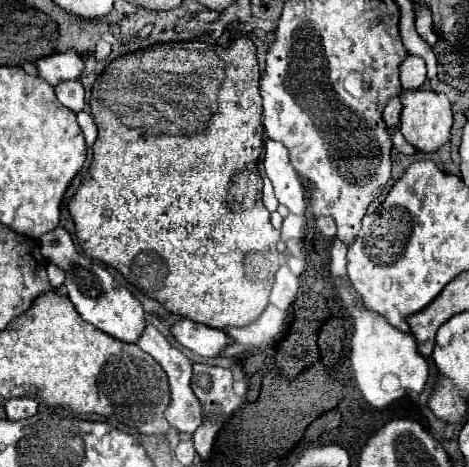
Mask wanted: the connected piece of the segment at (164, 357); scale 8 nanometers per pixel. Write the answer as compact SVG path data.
M146 326L144 334L140 336L138 340L140 348L144 352L148 352L152 358L156 358L156 362L162 366L162 370L166 372L168 376L168 386L170 386L170 404L166 408L166 420L172 428L176 428L178 432L188 432L188 434L194 434L194 430L200 426L202 422L202 408L200 408L200 402L196 400L192 388L190 388L190 378L192 378L192 362L178 350L174 348L154 326Z

